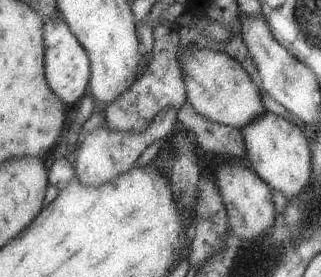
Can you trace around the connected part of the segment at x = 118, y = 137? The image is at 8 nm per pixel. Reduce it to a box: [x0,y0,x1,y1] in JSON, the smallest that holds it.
[74,108,178,186]

